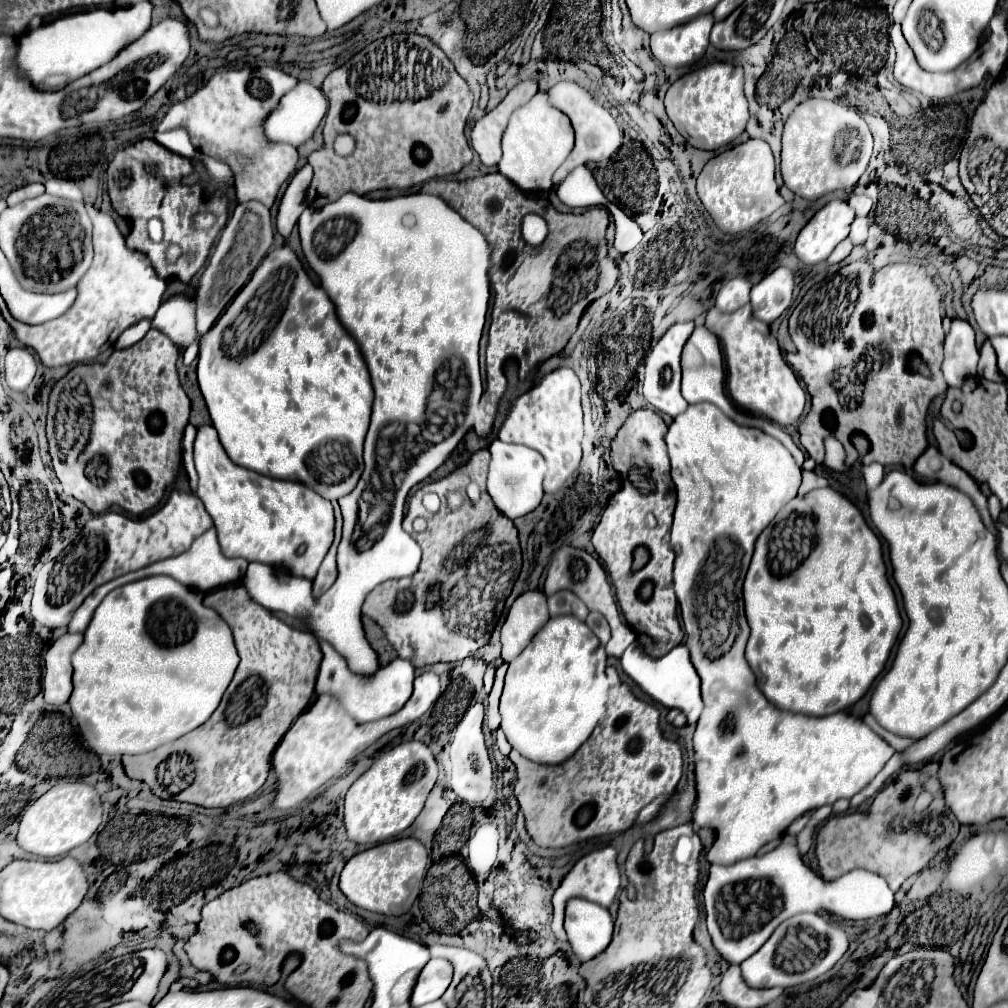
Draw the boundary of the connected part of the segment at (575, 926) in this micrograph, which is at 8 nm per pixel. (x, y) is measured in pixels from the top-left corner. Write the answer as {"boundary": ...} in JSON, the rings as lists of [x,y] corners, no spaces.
{"boundary":[[[572,898],[566,904],[564,928],[576,958],[588,962],[608,948],[614,922],[606,908],[600,908],[590,900]]]}

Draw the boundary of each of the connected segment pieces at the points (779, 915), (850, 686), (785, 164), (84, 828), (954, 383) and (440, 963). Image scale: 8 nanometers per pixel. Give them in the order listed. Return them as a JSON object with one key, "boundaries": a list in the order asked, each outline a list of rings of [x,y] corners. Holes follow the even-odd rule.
{"boundaries":[[[[786,834],[780,846],[764,856],[754,856],[744,862],[736,862],[732,866],[718,864],[710,866],[710,876],[704,888],[704,904],[708,914],[706,922],[712,944],[726,962],[742,964],[748,956],[760,950],[760,946],[772,936],[772,932],[784,920],[800,912],[830,912],[846,920],[868,920],[884,916],[894,908],[894,892],[888,888],[886,880],[880,878],[878,874],[858,870],[858,894],[856,894],[854,880],[848,878],[846,882],[842,878],[842,882],[840,880],[826,882],[818,874],[808,870],[798,858],[800,854],[792,854],[792,842],[796,842],[796,836]]],[[[820,488],[820,490],[812,490],[802,498],[794,498],[790,500],[780,512],[778,516],[772,520],[772,524],[768,524],[768,528],[760,534],[760,538],[756,540],[756,550],[744,580],[744,604],[746,604],[746,618],[750,624],[750,640],[746,646],[746,660],[752,668],[752,672],[756,674],[758,680],[758,688],[764,692],[764,696],[780,710],[788,710],[788,712],[798,712],[798,714],[806,714],[806,716],[826,716],[826,714],[836,714],[840,710],[850,708],[852,704],[856,704],[874,684],[874,680],[882,674],[890,652],[898,640],[898,634],[902,630],[902,618],[898,612],[898,604],[896,604],[896,596],[892,586],[888,584],[886,578],[886,566],[882,560],[882,546],[878,536],[868,528],[862,512],[842,494],[838,494],[832,488]]],[[[810,98],[802,102],[784,124],[780,172],[784,184],[796,196],[802,196],[806,200],[818,200],[826,194],[826,188],[828,192],[854,188],[868,166],[870,154],[872,154],[872,134],[854,108],[840,106],[838,102],[832,100]],[[800,176],[810,178],[802,180]]],[[[60,782],[40,796],[22,816],[18,844],[36,856],[56,858],[66,856],[72,848],[86,844],[102,822],[102,802],[94,786],[84,782]]],[[[952,320],[952,328],[944,342],[942,372],[950,388],[960,388],[968,376],[976,376],[978,348],[974,344],[974,330],[966,320]]],[[[432,958],[418,976],[412,992],[412,1006],[420,1006],[438,1000],[452,980],[452,964],[442,958]]]]}

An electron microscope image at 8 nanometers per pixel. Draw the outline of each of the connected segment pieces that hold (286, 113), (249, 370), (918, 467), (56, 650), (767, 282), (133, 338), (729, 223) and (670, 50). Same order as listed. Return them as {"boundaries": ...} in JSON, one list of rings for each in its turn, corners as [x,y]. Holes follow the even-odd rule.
{"boundaries":[[[[306,80],[298,82],[298,86],[294,90],[290,90],[288,94],[282,96],[276,112],[272,112],[272,116],[266,120],[264,132],[266,132],[268,140],[272,140],[272,142],[286,142],[292,146],[300,146],[314,134],[314,130],[322,122],[326,110],[328,110],[328,100],[326,100],[324,92]]],[[[284,246],[266,254],[250,282],[244,284],[226,312],[206,334],[196,332],[196,304],[194,298],[184,294],[174,294],[164,300],[152,318],[152,326],[170,336],[170,340],[182,350],[198,338],[198,384],[220,442],[234,464],[270,478],[302,482],[326,500],[338,500],[356,488],[362,476],[362,444],[368,432],[374,400],[370,374],[364,358],[360,356],[358,344],[338,324],[334,304],[328,302],[328,296],[320,286],[310,282],[290,248]],[[284,266],[296,274],[286,310],[268,340],[256,352],[248,354],[248,348],[236,346],[236,332],[232,332],[236,330],[232,324],[240,316],[240,302],[250,302],[254,290],[258,290],[274,272],[278,272],[278,268]]],[[[930,446],[930,448],[918,458],[918,462],[914,464],[914,472],[916,472],[918,476],[922,476],[922,478],[930,478],[932,482],[942,482],[942,484],[948,484],[948,486],[952,486],[952,488],[964,492],[964,494],[974,502],[974,506],[976,506],[976,510],[978,510],[978,514],[980,514],[984,526],[996,536],[996,540],[1000,540],[1000,538],[998,538],[998,528],[996,528],[996,524],[992,522],[990,512],[988,512],[988,508],[986,508],[986,496],[980,492],[980,488],[976,486],[976,482],[974,482],[962,468],[958,468],[958,466],[952,464],[948,458],[944,458],[944,456],[938,452],[938,448],[932,448],[932,446]]],[[[82,634],[60,636],[44,656],[44,700],[48,704],[66,704],[72,694],[70,658],[82,644]]],[[[776,268],[772,274],[762,278],[750,292],[752,314],[772,324],[784,310],[792,304],[792,290],[794,290],[794,272],[788,268]]],[[[140,320],[138,324],[130,326],[128,330],[124,330],[120,334],[120,338],[116,340],[116,348],[126,348],[126,346],[136,344],[148,330],[150,330],[150,320]]],[[[748,140],[714,156],[700,172],[696,188],[700,202],[724,234],[750,230],[784,204],[774,180],[774,156],[764,140]]],[[[704,14],[672,30],[654,32],[650,36],[650,48],[654,58],[660,64],[672,68],[690,66],[698,62],[706,52],[712,26],[714,26],[712,16]]]]}

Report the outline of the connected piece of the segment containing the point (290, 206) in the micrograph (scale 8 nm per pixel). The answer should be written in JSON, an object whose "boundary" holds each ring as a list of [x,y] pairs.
{"boundary":[[[304,164],[290,180],[282,200],[280,200],[280,206],[278,206],[278,214],[276,214],[276,230],[282,234],[282,236],[290,236],[298,216],[302,214],[304,210],[304,196],[306,196],[306,188],[310,186],[310,180],[312,180],[312,166],[310,164]]]}

